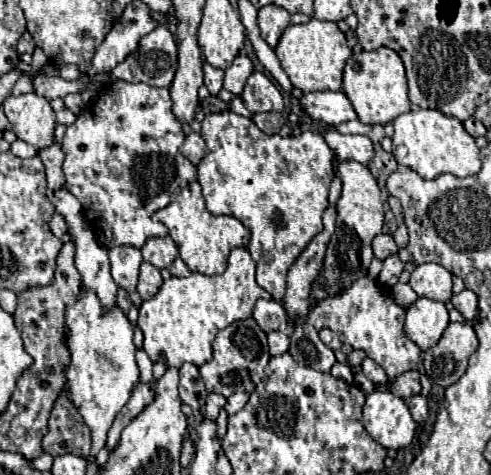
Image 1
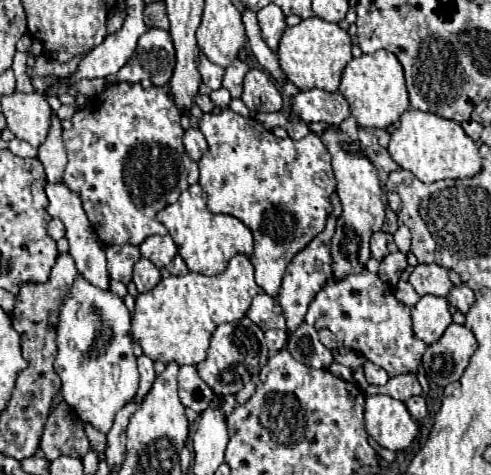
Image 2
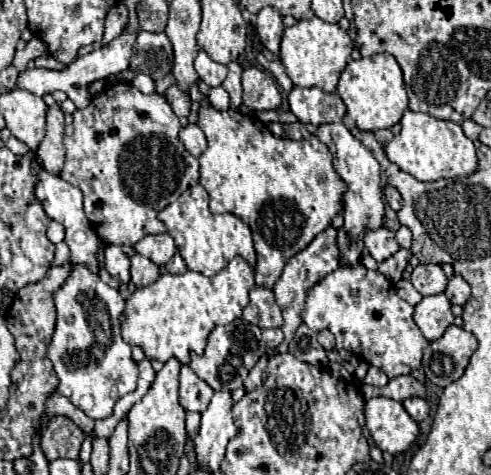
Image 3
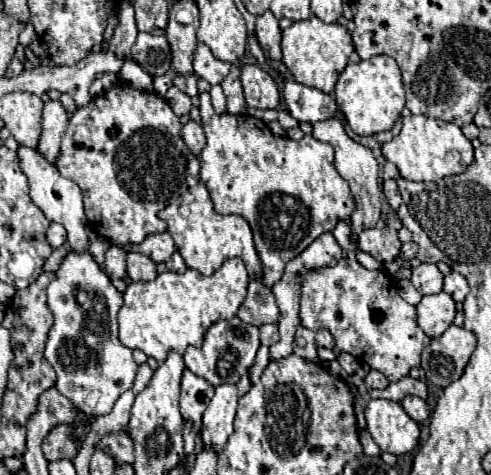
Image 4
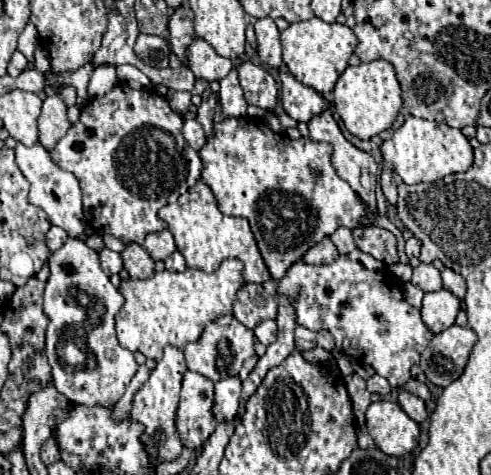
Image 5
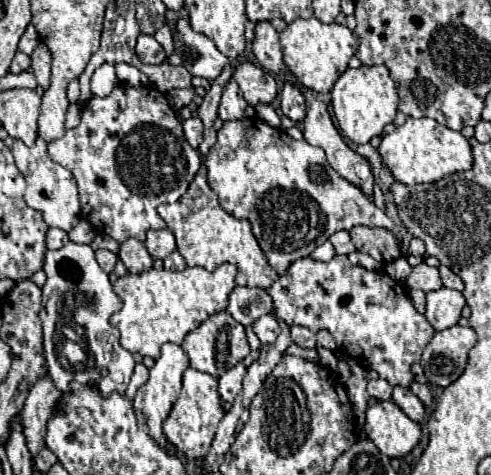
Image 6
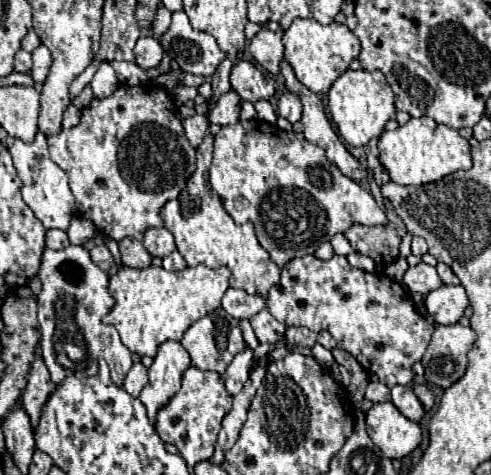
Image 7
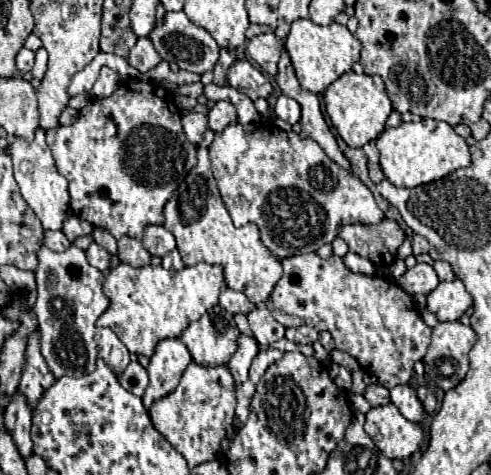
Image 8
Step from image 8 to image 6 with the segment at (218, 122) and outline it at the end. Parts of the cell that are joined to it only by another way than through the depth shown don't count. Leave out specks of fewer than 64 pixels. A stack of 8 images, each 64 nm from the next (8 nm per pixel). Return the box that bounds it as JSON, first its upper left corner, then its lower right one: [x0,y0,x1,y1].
[218,78,246,120]

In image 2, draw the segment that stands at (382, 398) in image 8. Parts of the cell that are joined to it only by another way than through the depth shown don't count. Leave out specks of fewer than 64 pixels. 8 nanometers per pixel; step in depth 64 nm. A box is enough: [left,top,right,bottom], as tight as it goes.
[362,360,388,386]

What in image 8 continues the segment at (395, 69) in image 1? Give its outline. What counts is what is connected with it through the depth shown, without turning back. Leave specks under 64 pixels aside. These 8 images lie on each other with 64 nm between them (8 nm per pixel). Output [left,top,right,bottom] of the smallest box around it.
[324,70,392,148]

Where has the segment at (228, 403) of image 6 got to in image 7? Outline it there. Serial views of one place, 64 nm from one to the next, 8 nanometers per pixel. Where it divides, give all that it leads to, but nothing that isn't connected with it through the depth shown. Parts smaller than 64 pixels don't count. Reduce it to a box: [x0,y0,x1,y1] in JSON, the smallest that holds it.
[224,348,252,396]

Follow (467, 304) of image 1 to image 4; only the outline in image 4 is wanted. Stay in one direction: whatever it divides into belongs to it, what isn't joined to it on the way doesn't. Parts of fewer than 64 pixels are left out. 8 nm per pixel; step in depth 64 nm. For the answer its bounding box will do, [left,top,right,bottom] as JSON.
[444,272,470,302]

